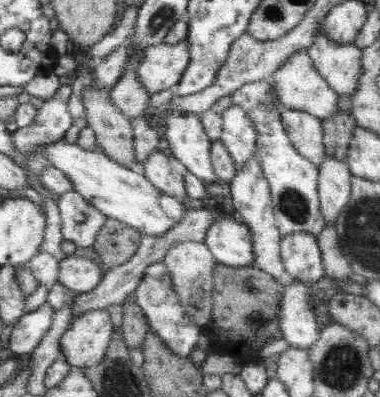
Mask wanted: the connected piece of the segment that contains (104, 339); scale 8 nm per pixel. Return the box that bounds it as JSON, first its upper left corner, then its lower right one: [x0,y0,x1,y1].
[62,309,113,367]

